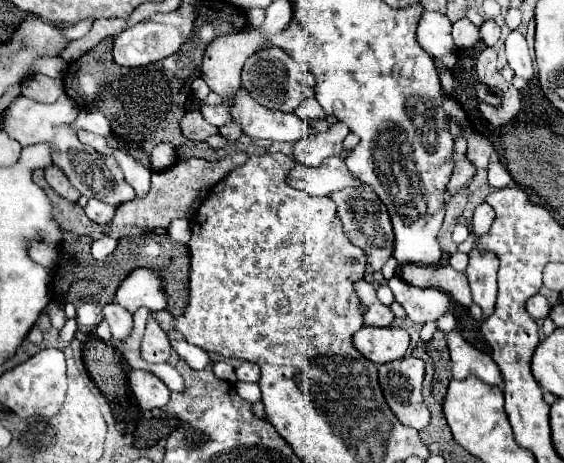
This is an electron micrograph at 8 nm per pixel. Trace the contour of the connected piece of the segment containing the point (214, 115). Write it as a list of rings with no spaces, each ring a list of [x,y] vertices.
[[[221,104],[221,106],[201,106],[201,114],[203,118],[213,124],[213,126],[225,126],[227,122],[231,122],[231,114],[229,114],[229,108],[227,104]]]

